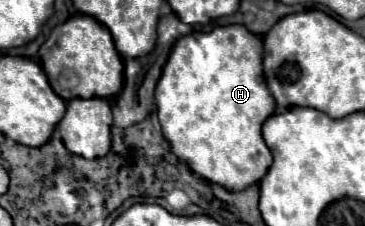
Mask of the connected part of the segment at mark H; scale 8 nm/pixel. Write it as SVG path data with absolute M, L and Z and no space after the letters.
M226 25L208 33L194 31L184 35L176 41L156 87L158 119L172 153L194 173L228 191L242 191L258 183L272 165L272 153L262 139L262 123L274 113L276 101L264 81L262 44L258 35L252 35L242 25Z

